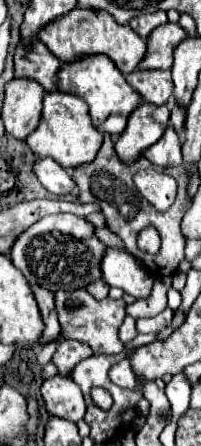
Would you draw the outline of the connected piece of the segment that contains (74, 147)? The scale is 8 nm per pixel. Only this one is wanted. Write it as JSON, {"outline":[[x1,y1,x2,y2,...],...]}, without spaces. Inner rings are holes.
{"outline":[[49,92,43,98,43,116,37,130,27,138,27,146,35,156,53,158,63,168,77,168,83,164,91,164,103,144,103,134,97,132,91,124,89,110,85,108,85,100,67,94,67,92]]}

